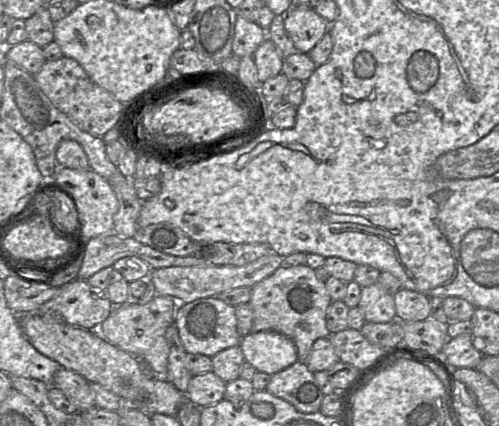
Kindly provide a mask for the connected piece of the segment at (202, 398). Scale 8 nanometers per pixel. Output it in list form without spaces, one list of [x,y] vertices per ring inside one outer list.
[[[213,371],[193,376],[185,392],[186,399],[200,408],[218,403],[224,399],[226,384]]]

